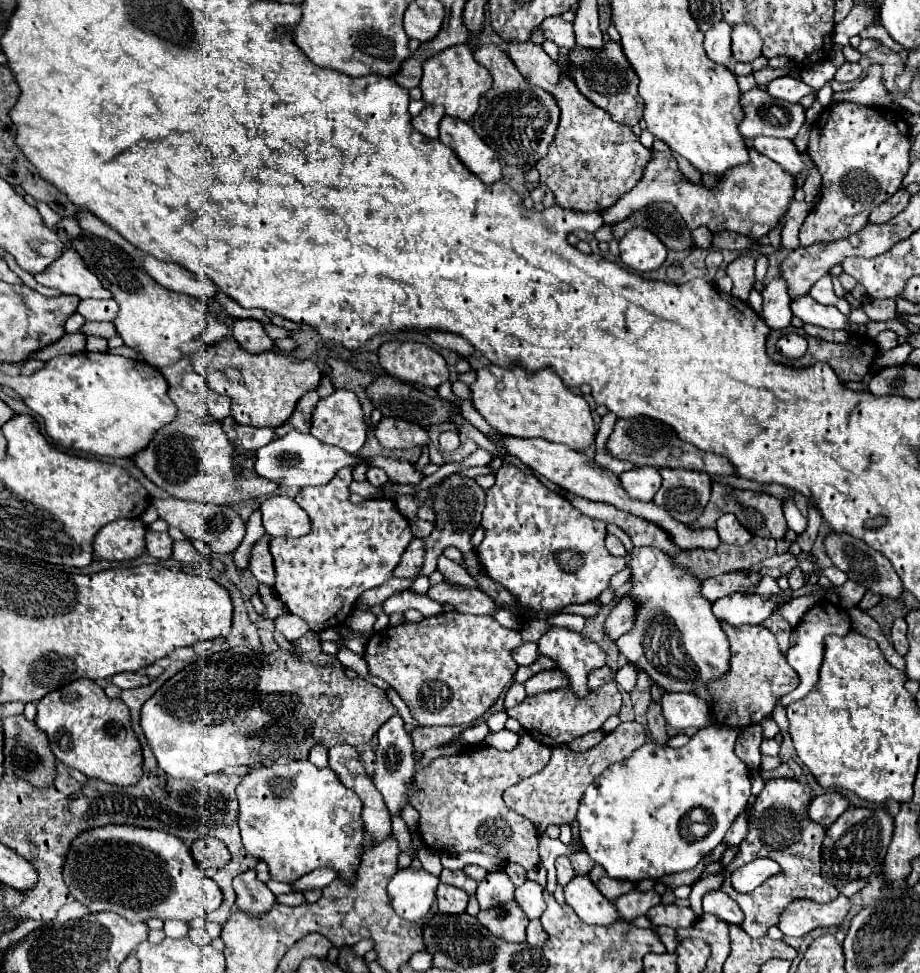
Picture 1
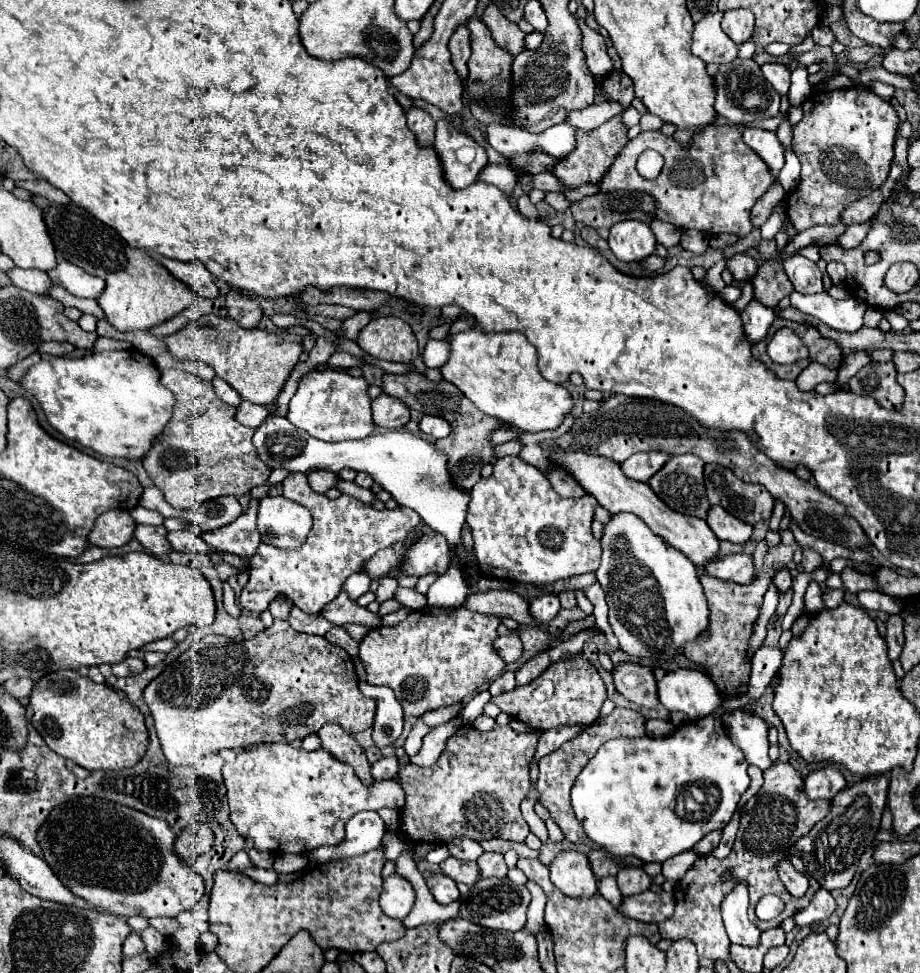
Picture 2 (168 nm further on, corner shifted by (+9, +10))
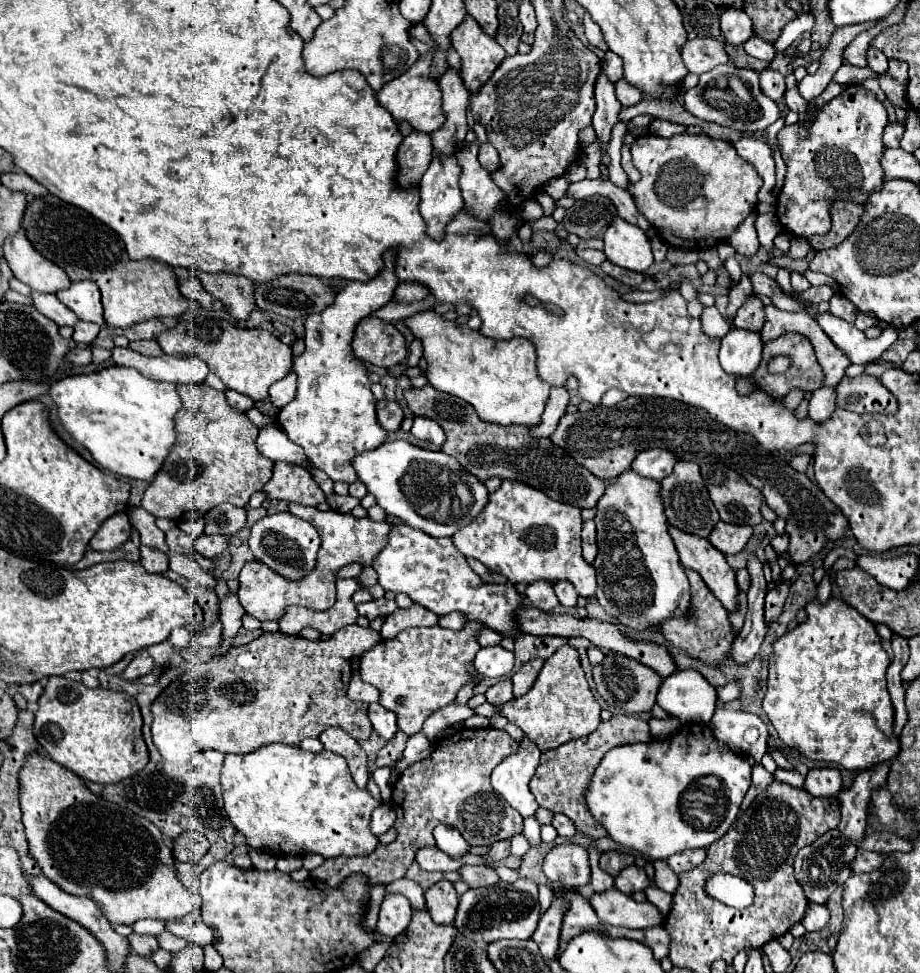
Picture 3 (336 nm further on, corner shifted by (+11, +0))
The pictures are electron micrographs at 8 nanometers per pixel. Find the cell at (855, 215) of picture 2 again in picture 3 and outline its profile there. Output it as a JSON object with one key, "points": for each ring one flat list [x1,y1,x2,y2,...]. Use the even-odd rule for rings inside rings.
{"points":[[837,200,831,206,831,230,825,236,809,238,813,250,825,250,841,244,857,226,863,214,863,206,847,200]]}

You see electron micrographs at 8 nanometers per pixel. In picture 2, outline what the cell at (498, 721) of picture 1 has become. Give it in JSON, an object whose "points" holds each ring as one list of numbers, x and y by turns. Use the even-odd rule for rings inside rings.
{"points":[[485,690,485,692,479,692,475,698,469,700,469,704,461,710,461,718,465,720,465,724,471,724,477,716,483,714,483,706,491,700,491,694]]}

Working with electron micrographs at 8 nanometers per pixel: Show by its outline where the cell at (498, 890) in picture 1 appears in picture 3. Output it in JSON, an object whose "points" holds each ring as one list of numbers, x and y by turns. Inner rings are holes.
{"points":[[511,840,495,842,495,844,489,848,489,854,491,854,495,860,501,860,501,858,509,856,509,854,511,854]]}

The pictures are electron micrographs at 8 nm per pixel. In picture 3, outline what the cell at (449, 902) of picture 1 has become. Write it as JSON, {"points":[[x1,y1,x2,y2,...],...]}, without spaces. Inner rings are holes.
{"points":[[441,880,429,890,425,890,425,906,433,918,433,922,439,924,453,924,455,912,457,912,457,892,451,882]]}

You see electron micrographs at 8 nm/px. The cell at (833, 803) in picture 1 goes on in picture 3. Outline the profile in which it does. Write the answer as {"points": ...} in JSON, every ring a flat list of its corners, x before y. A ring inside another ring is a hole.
{"points":[[811,768,805,790,813,796,837,796,841,790,841,772,837,768]]}

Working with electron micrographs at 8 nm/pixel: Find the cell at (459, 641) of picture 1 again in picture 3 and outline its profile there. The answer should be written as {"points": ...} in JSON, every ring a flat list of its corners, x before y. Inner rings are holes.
{"points":[[467,622,461,632,445,630,439,626,407,628,393,640,381,640,361,656,361,680,373,684,381,692,379,704,397,714,397,726,405,734,421,730,423,722,439,708,451,704,457,692,465,686,471,674,481,680,473,668,473,656,481,648,477,632,483,626]]}

